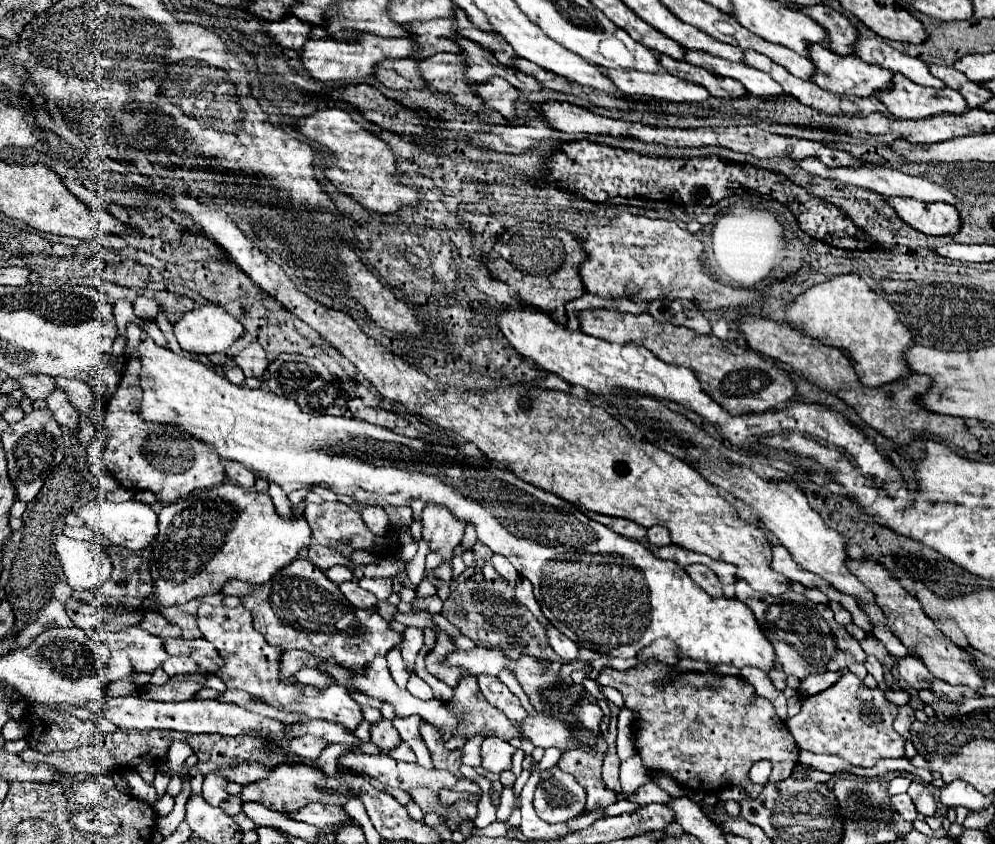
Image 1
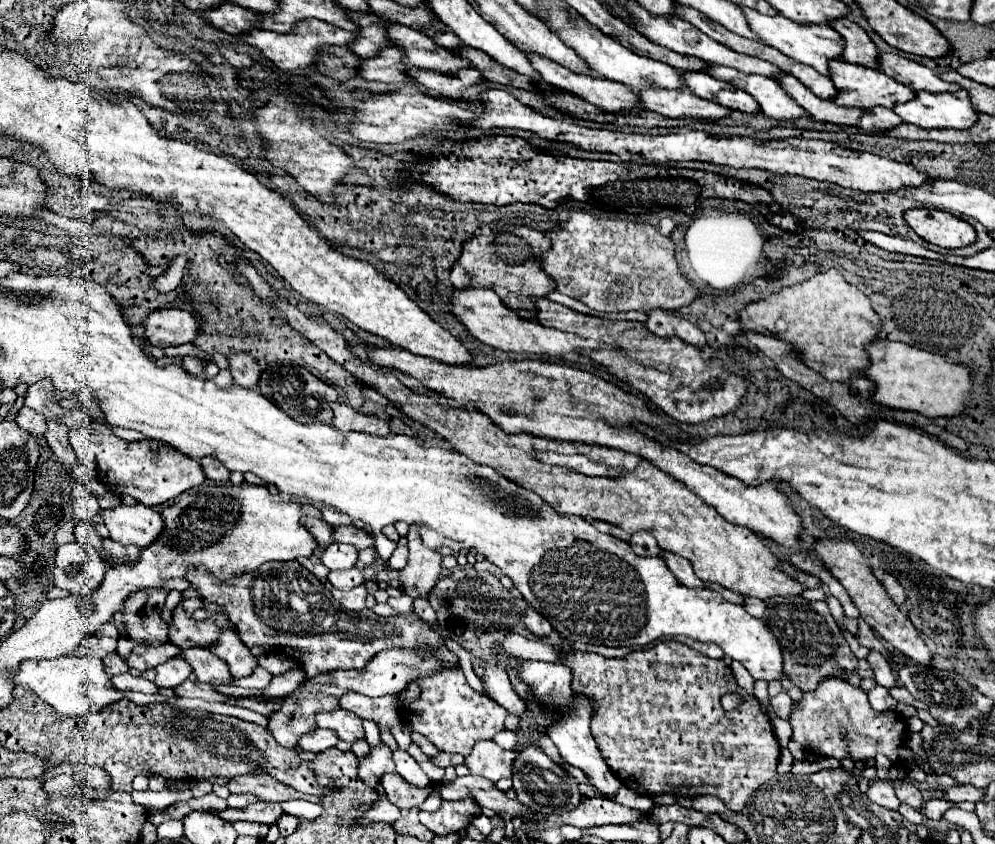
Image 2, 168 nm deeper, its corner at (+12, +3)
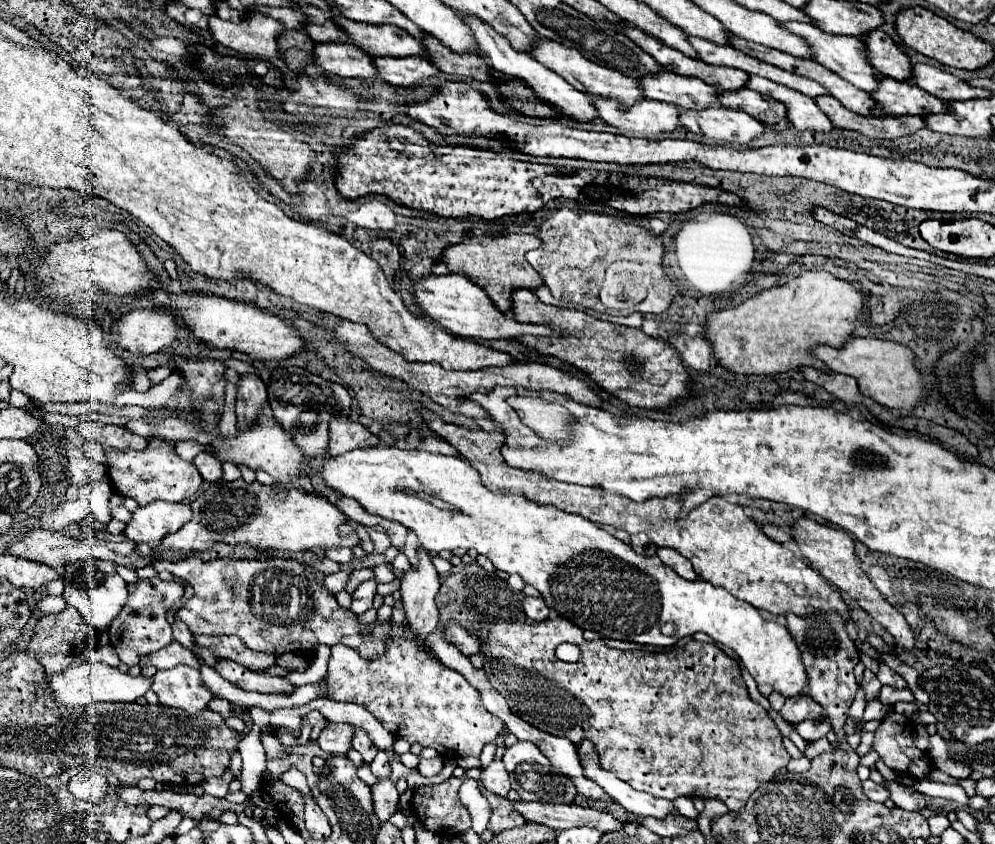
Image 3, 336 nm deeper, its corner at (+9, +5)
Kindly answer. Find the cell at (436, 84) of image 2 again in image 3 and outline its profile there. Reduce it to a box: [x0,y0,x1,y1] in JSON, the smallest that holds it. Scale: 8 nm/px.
[376,58,440,86]

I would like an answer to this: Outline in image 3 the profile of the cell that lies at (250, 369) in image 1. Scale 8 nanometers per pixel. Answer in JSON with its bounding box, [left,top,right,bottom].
[236,374,268,426]

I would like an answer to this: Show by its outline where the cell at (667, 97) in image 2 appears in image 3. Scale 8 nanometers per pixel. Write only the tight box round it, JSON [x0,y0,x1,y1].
[680,104,764,144]

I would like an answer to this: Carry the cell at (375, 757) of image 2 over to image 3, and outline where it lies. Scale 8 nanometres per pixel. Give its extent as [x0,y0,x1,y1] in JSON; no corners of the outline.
[372,778,398,822]

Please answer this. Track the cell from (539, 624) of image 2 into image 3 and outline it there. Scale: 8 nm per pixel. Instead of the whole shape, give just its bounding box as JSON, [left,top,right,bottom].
[524,598,548,622]

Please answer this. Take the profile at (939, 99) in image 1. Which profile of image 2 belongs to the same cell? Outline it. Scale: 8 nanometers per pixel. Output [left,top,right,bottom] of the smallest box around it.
[893,90,979,130]

